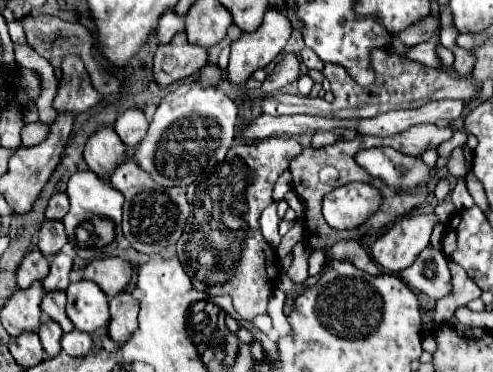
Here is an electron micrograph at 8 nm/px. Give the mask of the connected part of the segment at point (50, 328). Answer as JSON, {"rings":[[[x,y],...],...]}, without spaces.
{"rings":[[[44,318],[44,322],[40,324],[40,330],[38,330],[38,336],[40,336],[40,342],[48,356],[56,356],[60,352],[60,336],[62,336],[60,324],[54,324],[54,320]]]}

